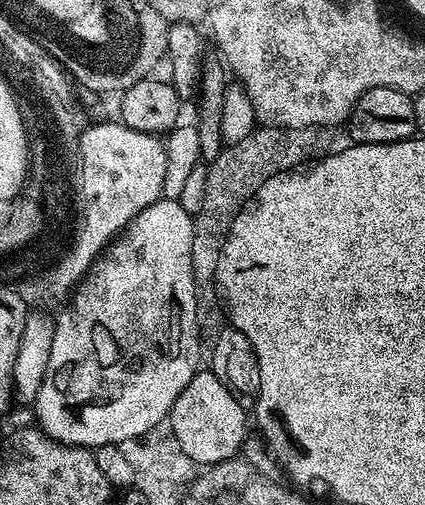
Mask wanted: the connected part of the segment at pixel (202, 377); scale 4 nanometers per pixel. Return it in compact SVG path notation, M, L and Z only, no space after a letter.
M199 370L192 382L180 390L180 398L176 398L172 406L168 423L188 458L194 460L195 465L209 466L233 460L243 451L248 439L246 416L248 420L247 409L236 402L228 386L216 378L214 371Z

